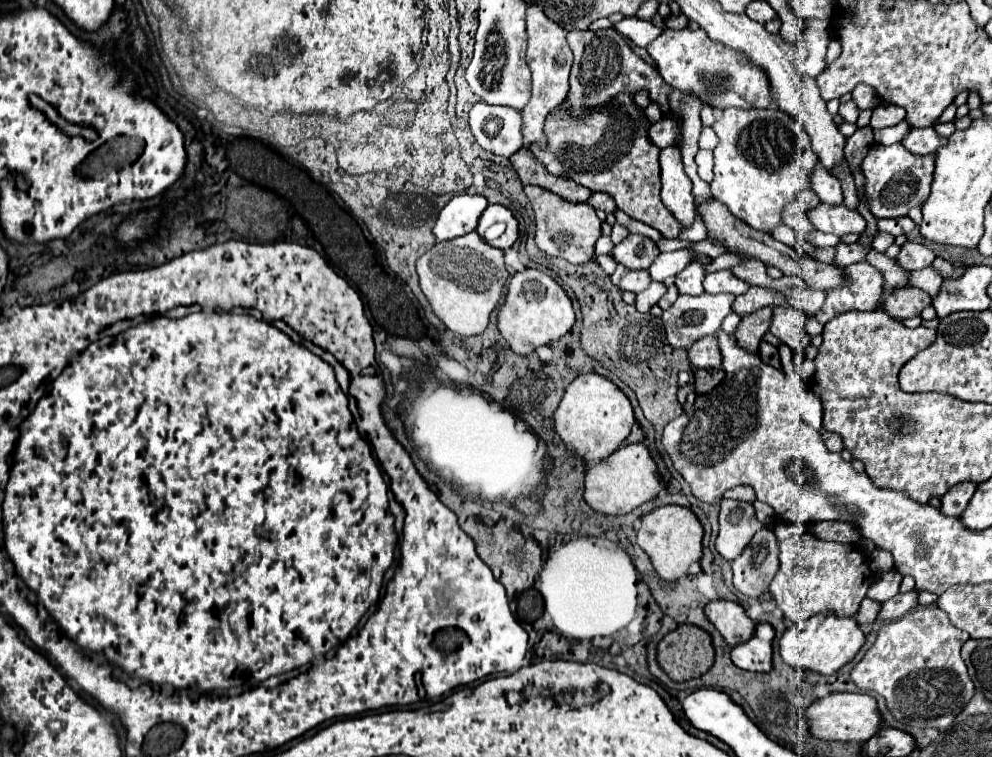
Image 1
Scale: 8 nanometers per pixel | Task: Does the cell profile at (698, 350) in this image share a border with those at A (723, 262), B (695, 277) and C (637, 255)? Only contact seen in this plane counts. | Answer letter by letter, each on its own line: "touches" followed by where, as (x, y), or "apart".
A: apart
B: apart
C: apart

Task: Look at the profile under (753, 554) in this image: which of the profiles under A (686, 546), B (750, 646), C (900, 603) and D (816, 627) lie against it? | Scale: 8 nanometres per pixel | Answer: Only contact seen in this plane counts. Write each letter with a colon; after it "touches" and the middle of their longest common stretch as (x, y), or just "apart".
A: apart
B: apart
C: apart
D: apart

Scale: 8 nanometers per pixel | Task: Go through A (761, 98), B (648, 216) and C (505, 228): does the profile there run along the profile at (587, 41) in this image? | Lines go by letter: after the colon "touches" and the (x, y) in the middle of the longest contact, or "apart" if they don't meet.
A: touches (668, 84)
B: touches (596, 108)
C: apart

